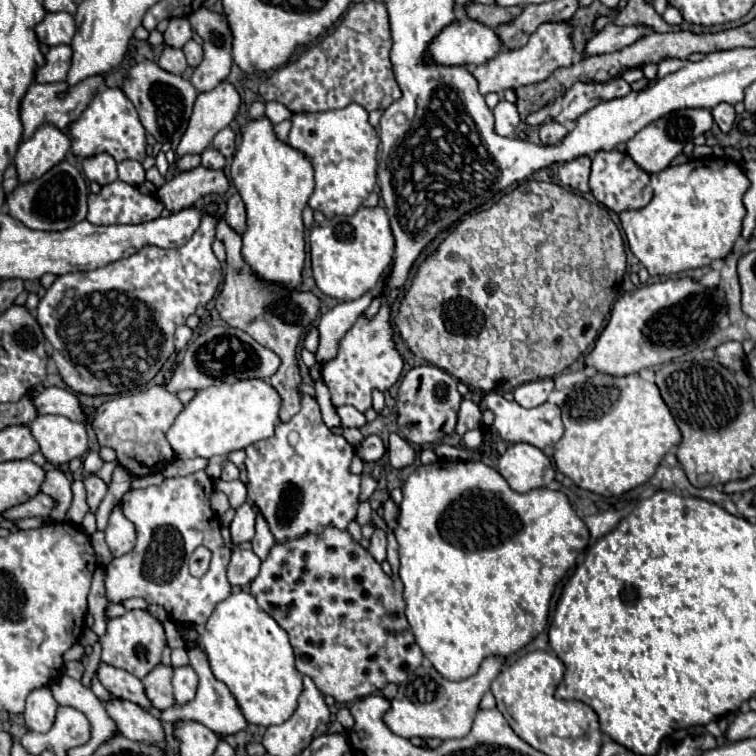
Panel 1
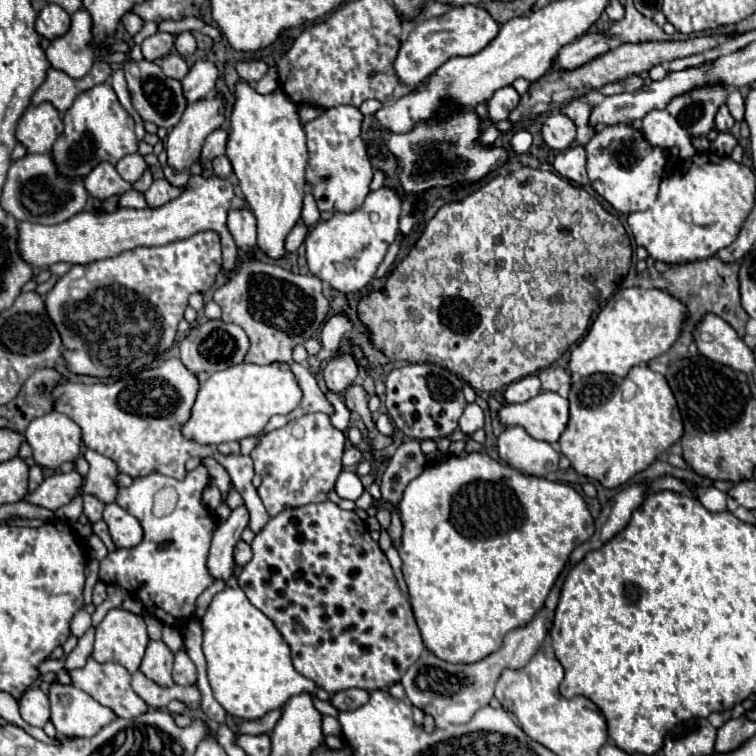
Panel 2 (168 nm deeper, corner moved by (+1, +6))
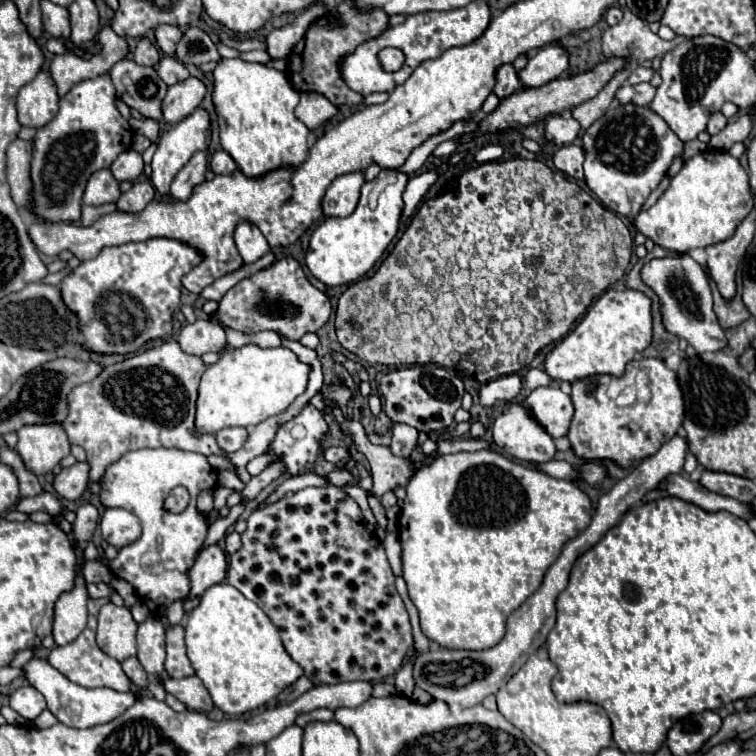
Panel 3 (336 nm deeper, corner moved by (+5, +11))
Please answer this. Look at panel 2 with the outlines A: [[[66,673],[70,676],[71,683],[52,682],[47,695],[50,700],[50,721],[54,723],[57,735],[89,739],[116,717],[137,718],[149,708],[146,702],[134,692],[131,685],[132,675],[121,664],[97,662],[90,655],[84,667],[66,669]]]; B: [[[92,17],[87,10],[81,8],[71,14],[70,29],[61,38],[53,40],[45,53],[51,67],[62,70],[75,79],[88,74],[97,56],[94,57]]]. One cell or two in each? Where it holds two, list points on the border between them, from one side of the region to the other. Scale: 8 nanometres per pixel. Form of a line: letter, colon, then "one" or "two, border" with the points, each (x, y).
A: two, border (70, 683), (109, 707), (117, 716)
B: one

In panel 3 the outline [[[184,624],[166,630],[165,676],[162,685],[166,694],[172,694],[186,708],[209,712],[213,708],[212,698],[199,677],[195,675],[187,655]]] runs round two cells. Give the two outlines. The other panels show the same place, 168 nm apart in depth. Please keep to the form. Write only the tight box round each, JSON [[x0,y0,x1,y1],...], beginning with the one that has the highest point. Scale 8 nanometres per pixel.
[[165,624,195,679],[162,675,213,713]]

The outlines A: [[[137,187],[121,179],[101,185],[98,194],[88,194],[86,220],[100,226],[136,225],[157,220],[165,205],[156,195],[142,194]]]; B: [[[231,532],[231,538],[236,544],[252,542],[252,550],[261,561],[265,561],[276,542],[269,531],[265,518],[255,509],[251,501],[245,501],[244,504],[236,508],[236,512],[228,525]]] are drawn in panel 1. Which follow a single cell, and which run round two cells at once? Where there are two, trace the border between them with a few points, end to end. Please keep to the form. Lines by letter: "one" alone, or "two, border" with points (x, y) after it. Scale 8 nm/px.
A: one
B: two, border (258, 512), (256, 514), (255, 532), (252, 540)

